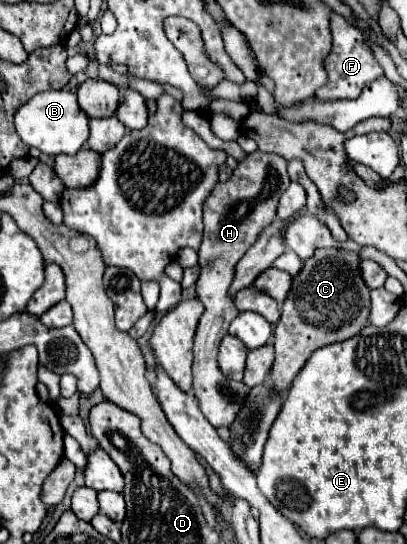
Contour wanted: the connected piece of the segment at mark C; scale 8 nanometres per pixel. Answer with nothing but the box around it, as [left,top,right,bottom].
[271,249,371,393]

